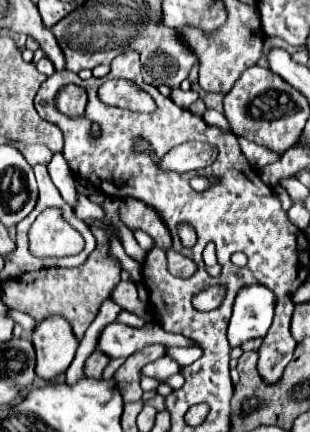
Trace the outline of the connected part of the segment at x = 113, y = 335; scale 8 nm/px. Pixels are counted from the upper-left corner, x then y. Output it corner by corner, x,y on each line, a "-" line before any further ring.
111,322
99,334
95,350
103,352
109,358
127,358
133,352
137,352
149,344
162,344
167,347
196,345
195,342
182,334
165,332
153,322
147,322
147,326
141,330
119,324
119,322

